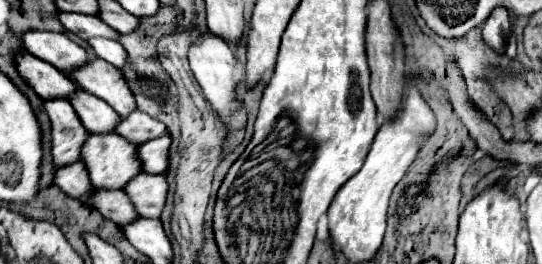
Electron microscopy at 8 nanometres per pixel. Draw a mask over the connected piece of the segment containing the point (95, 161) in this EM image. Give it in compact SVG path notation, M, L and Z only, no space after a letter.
M116 132L90 134L82 148L82 160L94 188L120 190L132 176L142 172L134 142L118 136Z

